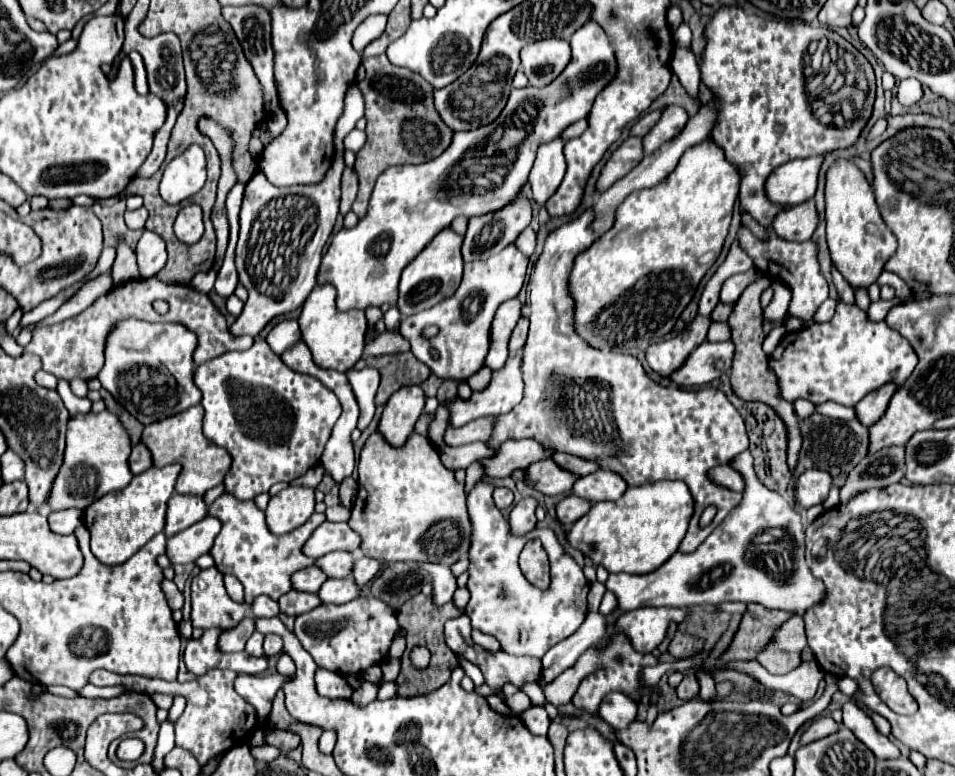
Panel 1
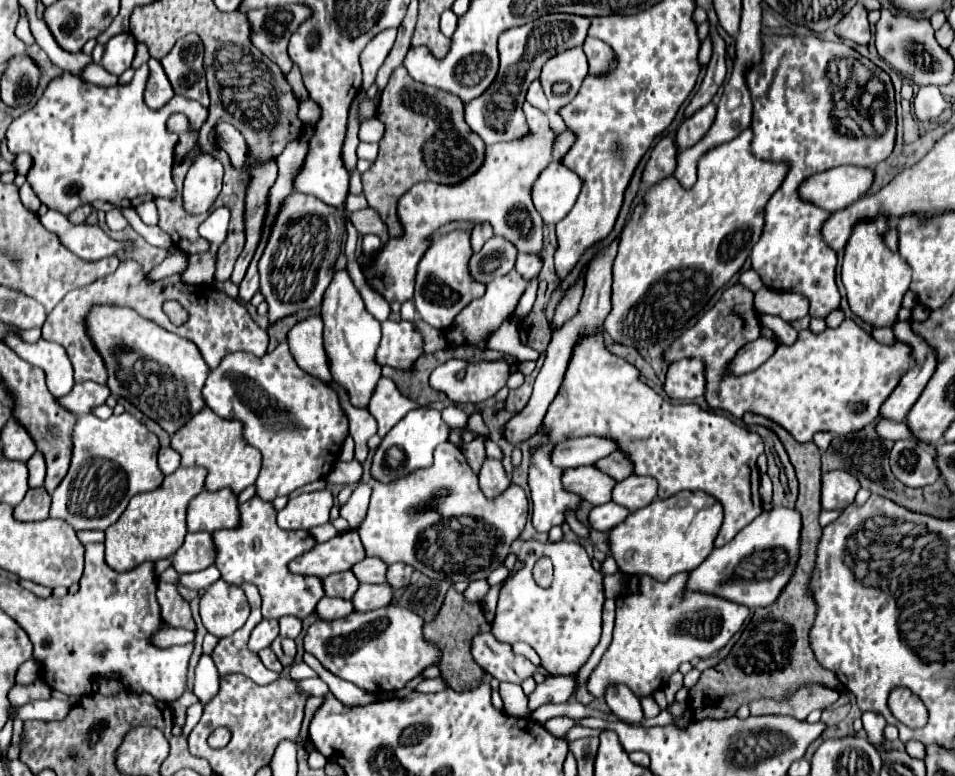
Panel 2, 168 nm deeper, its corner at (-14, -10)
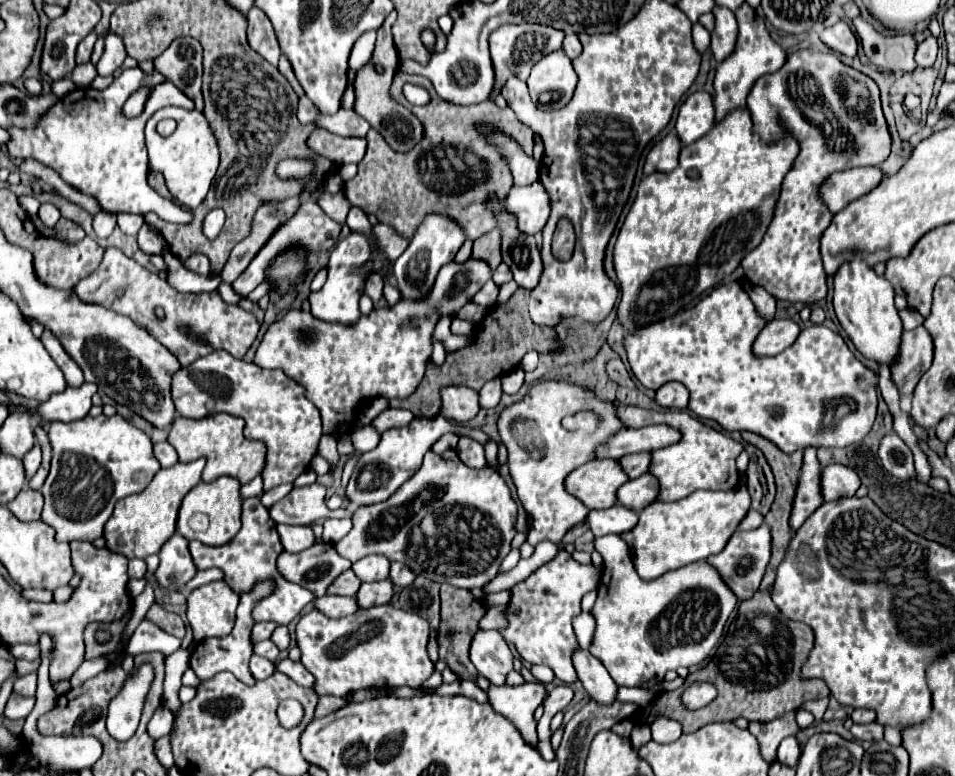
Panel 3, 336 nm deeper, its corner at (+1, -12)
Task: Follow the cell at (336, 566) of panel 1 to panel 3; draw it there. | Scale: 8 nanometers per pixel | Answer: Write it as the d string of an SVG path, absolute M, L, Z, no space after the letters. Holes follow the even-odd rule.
M369 555L357 563L353 563L353 571L357 573L357 577L361 581L381 581L381 579L387 579L389 577L389 559L383 557L383 555Z

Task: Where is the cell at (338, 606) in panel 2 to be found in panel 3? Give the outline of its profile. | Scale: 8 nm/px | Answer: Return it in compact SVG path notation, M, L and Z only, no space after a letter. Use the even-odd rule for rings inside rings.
M325 595L325 599L315 601L315 607L327 617L347 617L359 609L355 597L339 597L339 595Z

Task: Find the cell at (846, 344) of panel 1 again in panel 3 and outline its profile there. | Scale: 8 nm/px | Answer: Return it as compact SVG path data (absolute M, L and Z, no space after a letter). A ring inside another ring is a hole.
M737 281L721 283L689 311L631 331L625 339L629 365L643 387L657 391L669 381L679 381L691 393L689 409L701 419L713 419L729 433L757 433L773 441L785 453L805 447L849 447L859 443L871 431L877 415L877 375L855 359L839 333L825 325L803 329L801 339L775 357L755 357L751 347L765 325L753 301Z

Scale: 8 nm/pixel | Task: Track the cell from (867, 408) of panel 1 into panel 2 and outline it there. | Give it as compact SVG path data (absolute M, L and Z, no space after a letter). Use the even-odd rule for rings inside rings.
M898 319L898 321L894 321L892 331L896 337L900 337L900 341L912 345L916 363L910 369L910 373L902 377L900 385L892 391L892 395L884 401L884 405L880 407L880 415L884 419L904 421L910 407L916 403L916 399L920 397L928 379L932 377L934 367L936 367L936 357L934 357L934 351L924 343L924 339L916 337L916 333L912 333L910 323Z

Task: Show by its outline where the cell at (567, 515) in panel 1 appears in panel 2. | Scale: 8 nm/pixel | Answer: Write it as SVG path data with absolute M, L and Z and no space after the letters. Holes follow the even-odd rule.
M604 503L604 505L598 505L590 511L588 515L588 521L590 521L590 527L596 529L596 531L606 531L606 529L612 529L616 527L620 521L624 521L624 517L628 515L630 511L616 505L616 503Z

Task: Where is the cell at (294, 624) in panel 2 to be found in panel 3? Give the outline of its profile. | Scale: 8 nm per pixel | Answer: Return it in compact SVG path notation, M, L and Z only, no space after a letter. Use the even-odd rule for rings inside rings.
M279 625L277 631L273 633L271 641L279 647L279 651L285 651L289 647L289 631L287 631L287 627L285 625Z

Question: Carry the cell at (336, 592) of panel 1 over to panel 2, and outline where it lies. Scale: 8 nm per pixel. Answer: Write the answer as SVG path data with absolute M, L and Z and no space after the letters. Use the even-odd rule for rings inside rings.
M382 583L382 585L360 585L350 601L354 605L354 611L372 611L386 607L390 599L392 599L392 587Z

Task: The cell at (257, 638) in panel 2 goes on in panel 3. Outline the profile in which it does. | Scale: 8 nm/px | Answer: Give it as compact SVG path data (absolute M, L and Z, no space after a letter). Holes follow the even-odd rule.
M265 621L255 623L255 627L253 627L253 643L269 639L271 633L275 631L275 627L277 627L277 623L273 623L273 621L269 621L269 623L265 623Z

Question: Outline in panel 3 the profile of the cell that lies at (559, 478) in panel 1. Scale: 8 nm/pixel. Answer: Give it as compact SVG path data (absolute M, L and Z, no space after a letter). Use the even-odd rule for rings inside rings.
M595 459L595 461L585 463L577 471L569 473L567 479L565 479L565 485L567 485L567 491L571 495L579 497L589 509L607 509L607 507L617 503L617 489L625 481L629 481L629 477L623 471L619 459Z

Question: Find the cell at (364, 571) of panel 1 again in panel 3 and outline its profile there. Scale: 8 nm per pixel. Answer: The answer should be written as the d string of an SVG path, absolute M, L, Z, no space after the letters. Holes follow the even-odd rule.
M391 563L391 581L397 587L407 587L415 581L415 573L409 567L405 567L403 563Z

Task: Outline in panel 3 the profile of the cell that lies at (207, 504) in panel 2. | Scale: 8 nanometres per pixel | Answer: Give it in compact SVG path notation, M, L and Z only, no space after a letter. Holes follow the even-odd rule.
M219 477L211 483L201 481L197 487L193 487L179 509L179 519L177 519L177 531L185 537L185 539L197 539L201 543L207 545L221 545L215 541L231 541L239 529L241 529L241 505L243 505L243 497L241 497L241 483L239 479L233 477Z

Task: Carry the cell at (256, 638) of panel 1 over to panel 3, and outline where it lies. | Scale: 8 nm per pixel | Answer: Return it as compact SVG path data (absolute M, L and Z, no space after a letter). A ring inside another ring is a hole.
M253 655L253 657L251 657L249 667L251 667L251 675L253 675L257 681L267 679L267 677L271 677L271 675L275 673L275 663L269 661L269 659L265 659L265 657L259 657L259 655Z

